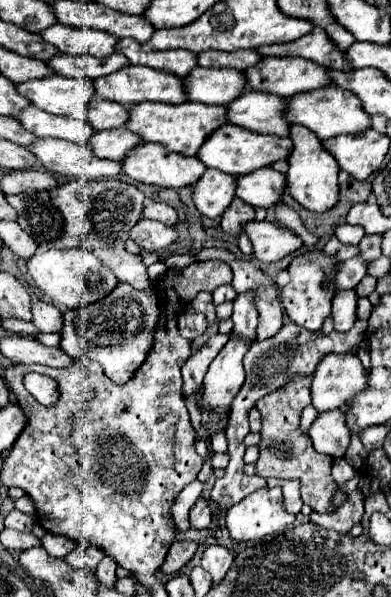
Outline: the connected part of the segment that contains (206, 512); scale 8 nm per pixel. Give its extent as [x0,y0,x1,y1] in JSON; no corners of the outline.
[190,496,212,530]

